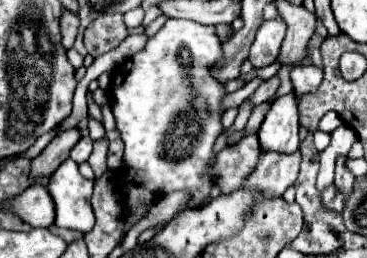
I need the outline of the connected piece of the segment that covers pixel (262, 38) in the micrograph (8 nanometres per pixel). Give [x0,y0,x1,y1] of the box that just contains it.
[249,16,287,68]

